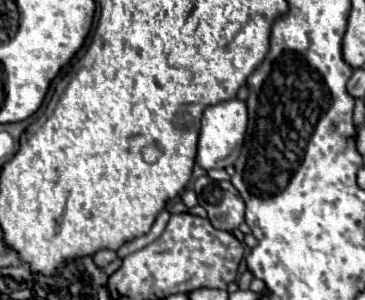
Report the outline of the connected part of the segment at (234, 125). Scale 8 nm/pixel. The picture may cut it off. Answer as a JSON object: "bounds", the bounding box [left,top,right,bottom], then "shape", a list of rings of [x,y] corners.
{"bounds":[195,98,247,170],"shape":[[[233,98],[233,100],[219,102],[215,106],[209,106],[203,112],[195,162],[203,170],[233,166],[235,160],[239,158],[239,152],[241,152],[241,146],[243,146],[243,140],[245,140],[245,130],[247,130],[247,104],[245,102]]]}

